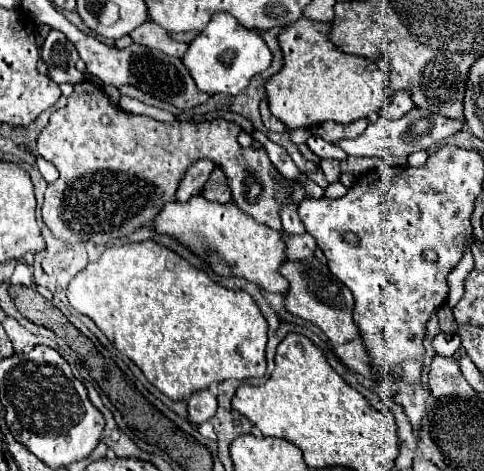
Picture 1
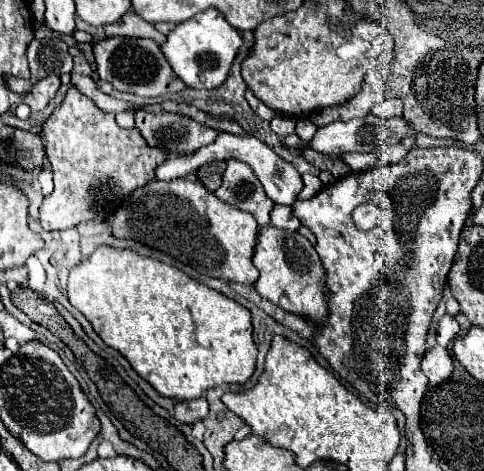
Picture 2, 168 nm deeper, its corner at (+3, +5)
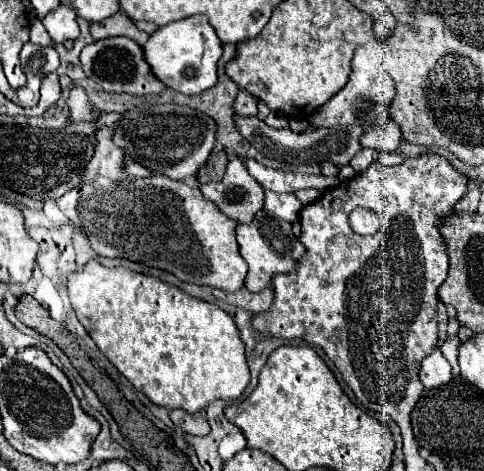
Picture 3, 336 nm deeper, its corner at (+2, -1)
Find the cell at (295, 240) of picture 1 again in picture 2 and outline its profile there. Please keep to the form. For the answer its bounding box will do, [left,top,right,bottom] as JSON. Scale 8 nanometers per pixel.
[270,205,300,231]

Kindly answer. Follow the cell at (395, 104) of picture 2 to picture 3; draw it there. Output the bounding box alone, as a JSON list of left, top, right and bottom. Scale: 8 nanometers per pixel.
[361,119,403,153]

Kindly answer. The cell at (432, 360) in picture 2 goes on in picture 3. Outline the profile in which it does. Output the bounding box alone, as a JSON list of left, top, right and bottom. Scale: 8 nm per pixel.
[419,349,453,389]

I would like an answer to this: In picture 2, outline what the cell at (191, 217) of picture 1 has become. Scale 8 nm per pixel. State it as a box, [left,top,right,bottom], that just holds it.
[110,181,260,283]

